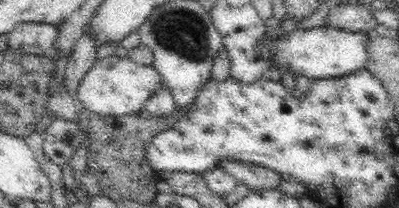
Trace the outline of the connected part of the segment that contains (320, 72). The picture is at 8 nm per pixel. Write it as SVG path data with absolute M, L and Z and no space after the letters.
M327 23L313 29L294 31L280 40L264 37L263 40L259 41L258 47L269 64L270 55L274 55L274 59L286 71L292 74L307 75L316 80L340 77L366 68L368 44L369 35L366 31L349 32Z

